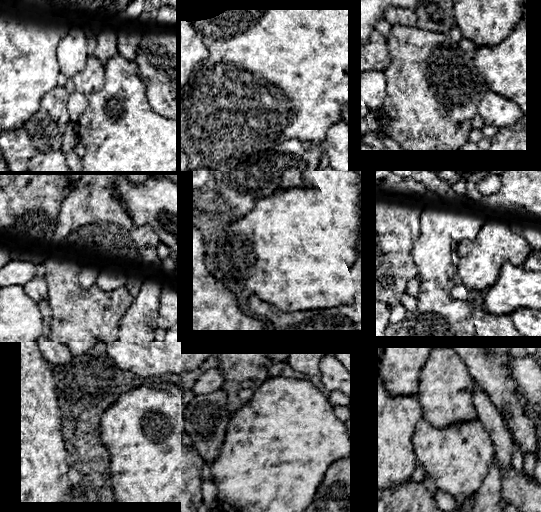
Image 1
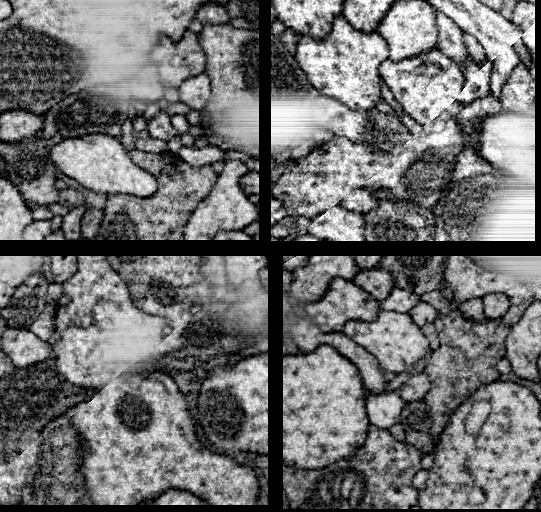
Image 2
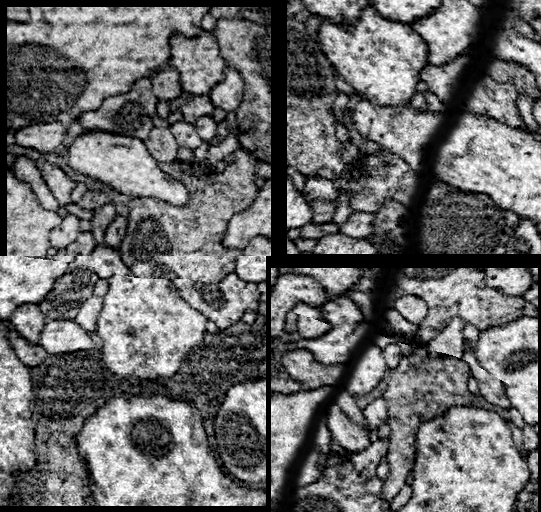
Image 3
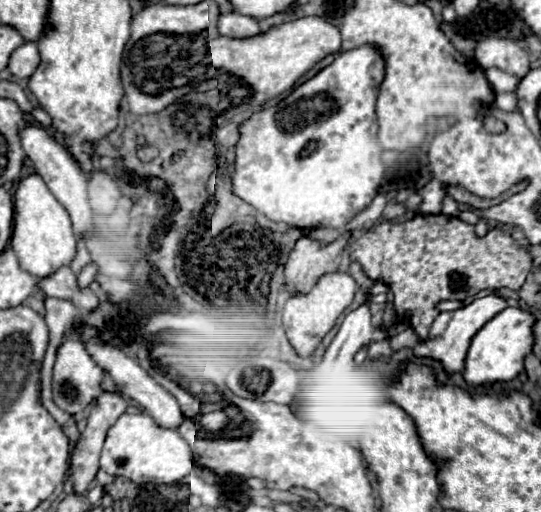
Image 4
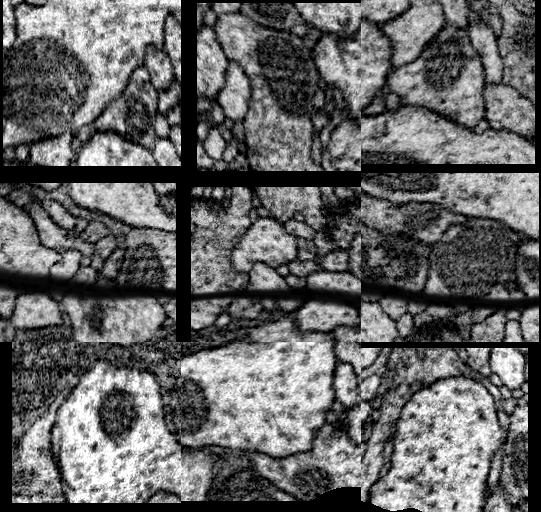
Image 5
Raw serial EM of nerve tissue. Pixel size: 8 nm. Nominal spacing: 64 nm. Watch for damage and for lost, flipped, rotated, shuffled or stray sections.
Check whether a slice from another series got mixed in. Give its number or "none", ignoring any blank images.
4

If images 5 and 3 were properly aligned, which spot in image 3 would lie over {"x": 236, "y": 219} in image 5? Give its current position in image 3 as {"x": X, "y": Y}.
{"x": 236, "y": 185}

